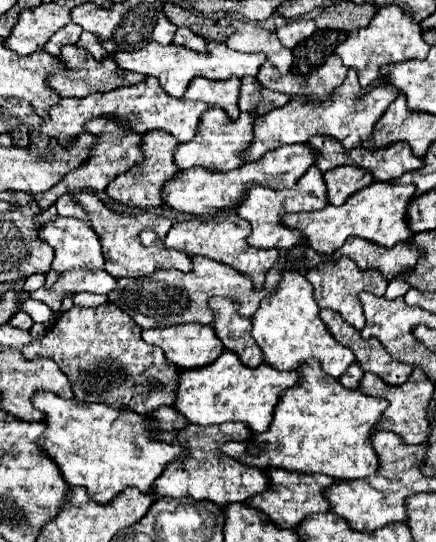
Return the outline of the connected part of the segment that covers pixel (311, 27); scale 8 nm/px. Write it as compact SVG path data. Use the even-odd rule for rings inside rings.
M292 20L288 24L284 24L282 28L278 28L278 38L284 46L294 48L300 40L312 36L316 30L316 24L312 20Z

